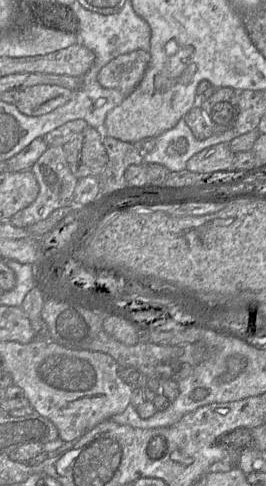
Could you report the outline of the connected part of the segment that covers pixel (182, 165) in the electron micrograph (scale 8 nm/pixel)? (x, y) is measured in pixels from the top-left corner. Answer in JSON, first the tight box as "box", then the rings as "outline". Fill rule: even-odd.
{"box":[143,117,239,171],"outline":[[[182,117],[173,128],[155,137],[154,148],[143,153],[143,160],[146,163],[162,164],[169,171],[180,171],[186,169],[188,160],[196,153],[222,142],[230,142],[237,136],[239,134],[233,128],[199,140]]]}

